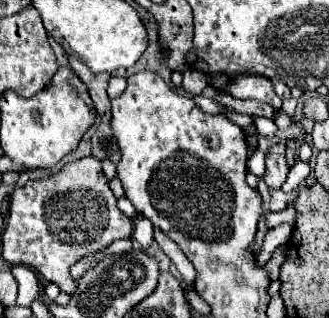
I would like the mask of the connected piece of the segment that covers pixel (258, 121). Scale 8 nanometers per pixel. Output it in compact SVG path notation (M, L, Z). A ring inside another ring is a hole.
M256 116L254 123L258 133L262 136L272 137L277 131L277 126L275 125L274 121L269 118Z

